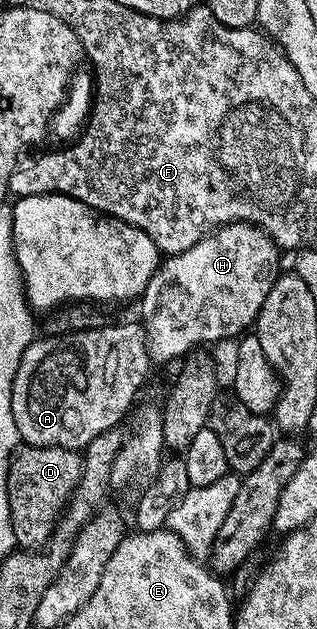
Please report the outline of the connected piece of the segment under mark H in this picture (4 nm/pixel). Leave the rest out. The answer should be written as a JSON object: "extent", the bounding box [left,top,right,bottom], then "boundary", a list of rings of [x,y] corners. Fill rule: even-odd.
{"extent":[139,221,281,363],"boundary":[[[239,221],[219,228],[180,255],[166,257],[139,299],[152,363],[178,361],[209,342],[246,333],[281,274],[279,256],[275,241],[262,229]]]}

